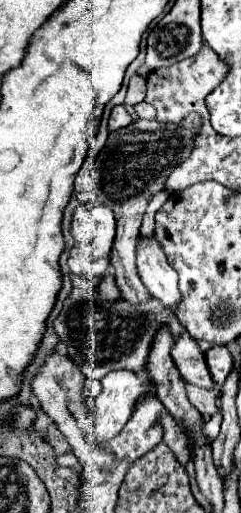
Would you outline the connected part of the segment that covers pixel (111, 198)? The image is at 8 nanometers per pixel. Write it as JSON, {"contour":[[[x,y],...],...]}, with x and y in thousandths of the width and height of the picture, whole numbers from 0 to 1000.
{"contour":[[[784,224],[759,248],[710,248],[651,236],[568,232],[535,248],[461,255],[436,287],[394,306],[394,329],[419,341],[402,392],[419,400],[461,404],[485,427],[485,458],[461,485],[461,517],[485,536],[485,559],[502,563],[519,587],[544,595],[602,591],[627,583],[560,520],[577,442],[593,411],[610,404],[610,388],[627,388],[627,380],[676,365],[676,349],[710,337],[710,326],[776,310],[776,302],[793,298],[793,263],[809,263],[809,248],[826,248],[826,240],[826,224]]]}

